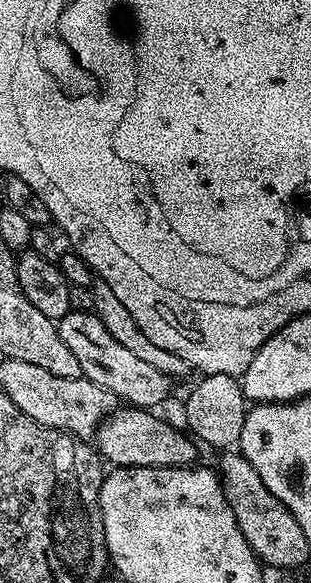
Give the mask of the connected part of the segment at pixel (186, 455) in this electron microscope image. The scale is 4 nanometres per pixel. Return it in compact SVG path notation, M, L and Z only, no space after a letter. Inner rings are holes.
M123 405L112 411L100 423L98 431L93 436L93 443L98 454L108 464L111 462L111 465L115 467L192 466L198 460L195 458L198 457L200 451L196 440L182 430L179 432L173 424L166 423L155 415L158 414L154 410L130 405Z

